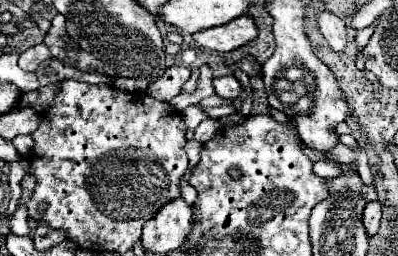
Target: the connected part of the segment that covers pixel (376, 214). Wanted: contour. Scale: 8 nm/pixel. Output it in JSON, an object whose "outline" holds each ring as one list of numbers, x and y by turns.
{"outline":[[370,201,364,209,364,227,366,227,370,237,378,231,378,223,380,223,380,203]]}

